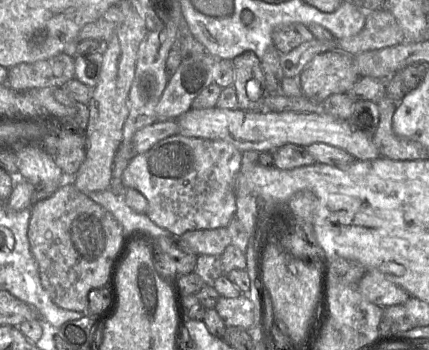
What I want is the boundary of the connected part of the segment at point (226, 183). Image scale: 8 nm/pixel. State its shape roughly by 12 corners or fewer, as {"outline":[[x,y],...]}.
{"outline":[[176,134],[123,186],[180,236],[235,217],[242,152]]}

